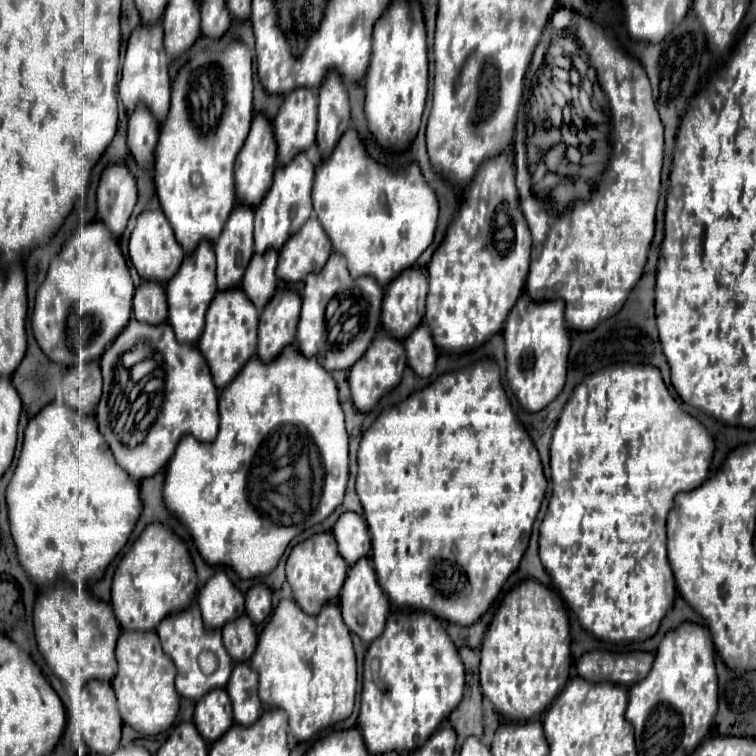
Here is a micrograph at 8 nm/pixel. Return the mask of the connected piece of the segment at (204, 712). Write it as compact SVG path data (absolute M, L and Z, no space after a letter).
M216 688L196 702L194 724L208 744L216 742L234 724L232 704L226 690Z

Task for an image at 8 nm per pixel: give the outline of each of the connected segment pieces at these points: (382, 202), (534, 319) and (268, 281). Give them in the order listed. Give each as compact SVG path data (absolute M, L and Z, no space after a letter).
M348 128L348 132L336 144L334 152L316 168L312 200L322 228L332 240L334 252L340 252L348 260L348 270L354 278L372 276L380 286L388 286L400 272L412 268L420 254L434 240L438 200L434 190L426 184L420 166L410 164L402 172L392 172L386 166L372 162L354 128Z
M522 294L506 320L504 344L506 380L520 406L528 412L544 410L552 400L556 400L566 382L570 338L564 324L564 302L532 302L528 294Z
M268 250L264 256L254 254L248 270L242 278L242 290L246 292L248 300L262 310L264 304L268 304L268 300L274 296L276 290L276 252Z

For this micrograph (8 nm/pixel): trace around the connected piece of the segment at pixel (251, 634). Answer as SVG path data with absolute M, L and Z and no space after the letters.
M240 616L240 620L232 620L222 628L222 640L228 656L234 664L250 662L252 652L256 650L258 632L248 616Z

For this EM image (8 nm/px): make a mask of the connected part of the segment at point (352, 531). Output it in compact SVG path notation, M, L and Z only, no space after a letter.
M354 512L342 514L340 520L336 522L332 534L336 538L338 552L346 560L348 566L356 564L356 560L360 560L360 556L364 556L364 558L370 556L370 532L368 532L368 526L362 516L358 516Z

